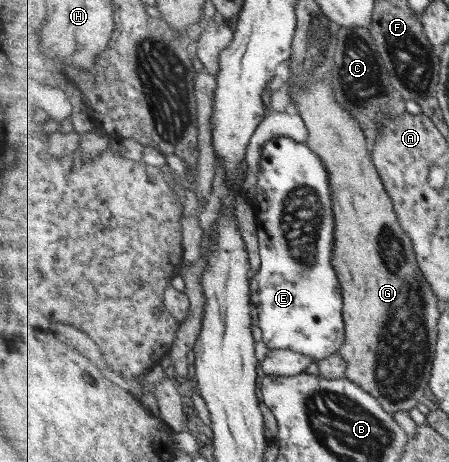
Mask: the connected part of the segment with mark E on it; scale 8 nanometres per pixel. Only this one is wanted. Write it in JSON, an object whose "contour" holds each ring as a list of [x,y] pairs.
{"contour":[[[273,137],[261,149],[257,193],[251,201],[258,219],[262,267],[251,280],[252,303],[256,305],[262,341],[269,350],[286,349],[305,353],[318,361],[339,353],[346,341],[344,293],[334,266],[336,213],[332,181],[325,162],[306,142],[292,137]]]}

